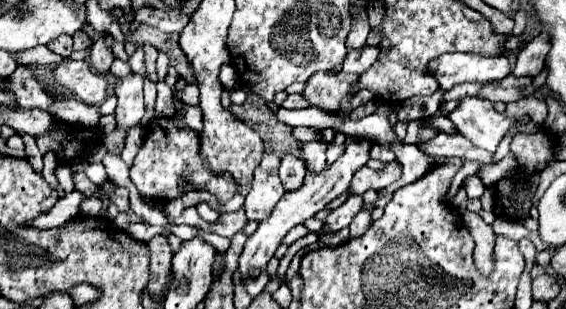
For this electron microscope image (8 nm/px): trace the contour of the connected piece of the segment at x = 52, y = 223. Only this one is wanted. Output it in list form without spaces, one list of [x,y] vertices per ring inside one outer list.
[[[74,190],[71,193],[60,197],[56,201],[56,205],[48,211],[48,215],[40,215],[28,223],[24,223],[26,227],[34,227],[34,229],[52,229],[52,227],[60,227],[66,221],[70,221],[79,212],[80,203],[82,203],[81,192]]]

